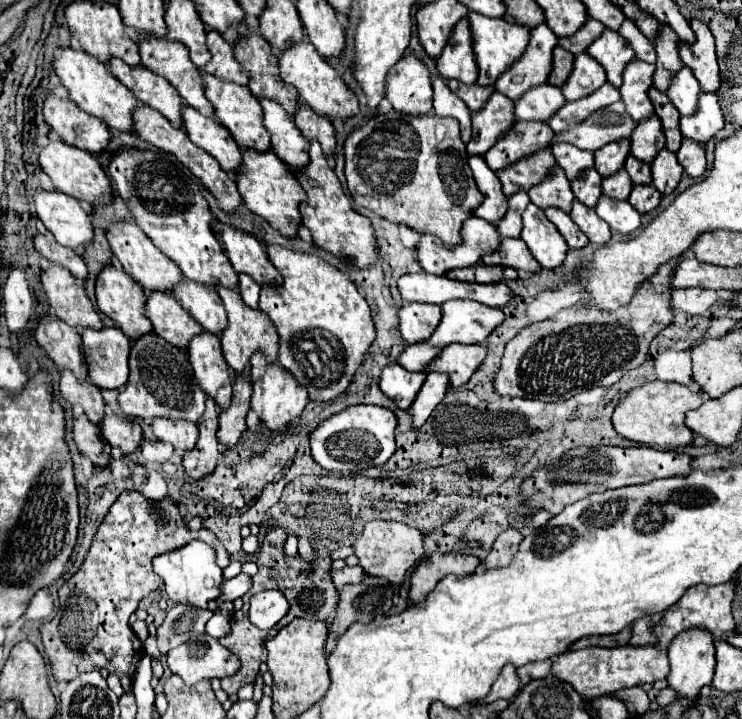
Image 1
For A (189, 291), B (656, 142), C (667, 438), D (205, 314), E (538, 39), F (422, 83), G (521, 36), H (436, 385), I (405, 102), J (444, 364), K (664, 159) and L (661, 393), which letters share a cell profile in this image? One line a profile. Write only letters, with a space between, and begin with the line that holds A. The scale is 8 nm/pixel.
A D
B
C L
E
F I
G
H
J
K

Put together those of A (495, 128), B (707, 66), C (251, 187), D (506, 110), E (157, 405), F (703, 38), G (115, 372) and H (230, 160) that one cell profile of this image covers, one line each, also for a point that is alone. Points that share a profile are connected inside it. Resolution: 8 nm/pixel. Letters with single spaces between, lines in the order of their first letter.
A D
B F
C
E
G
H

